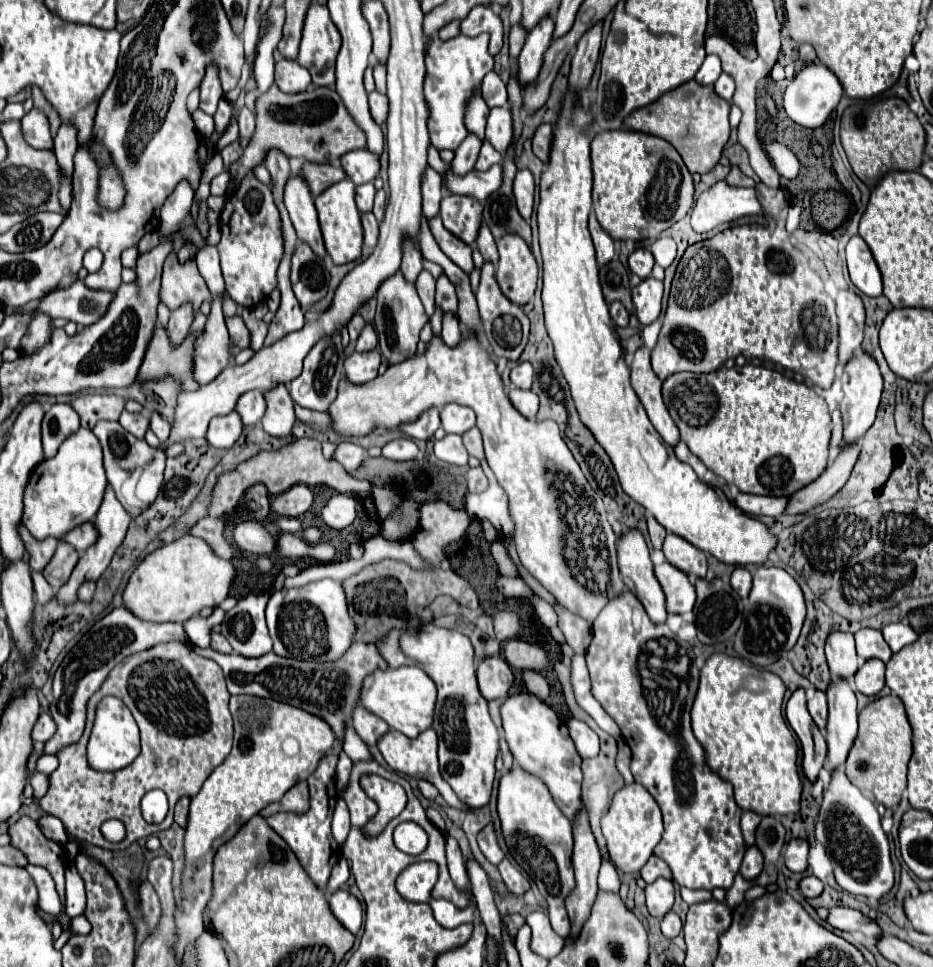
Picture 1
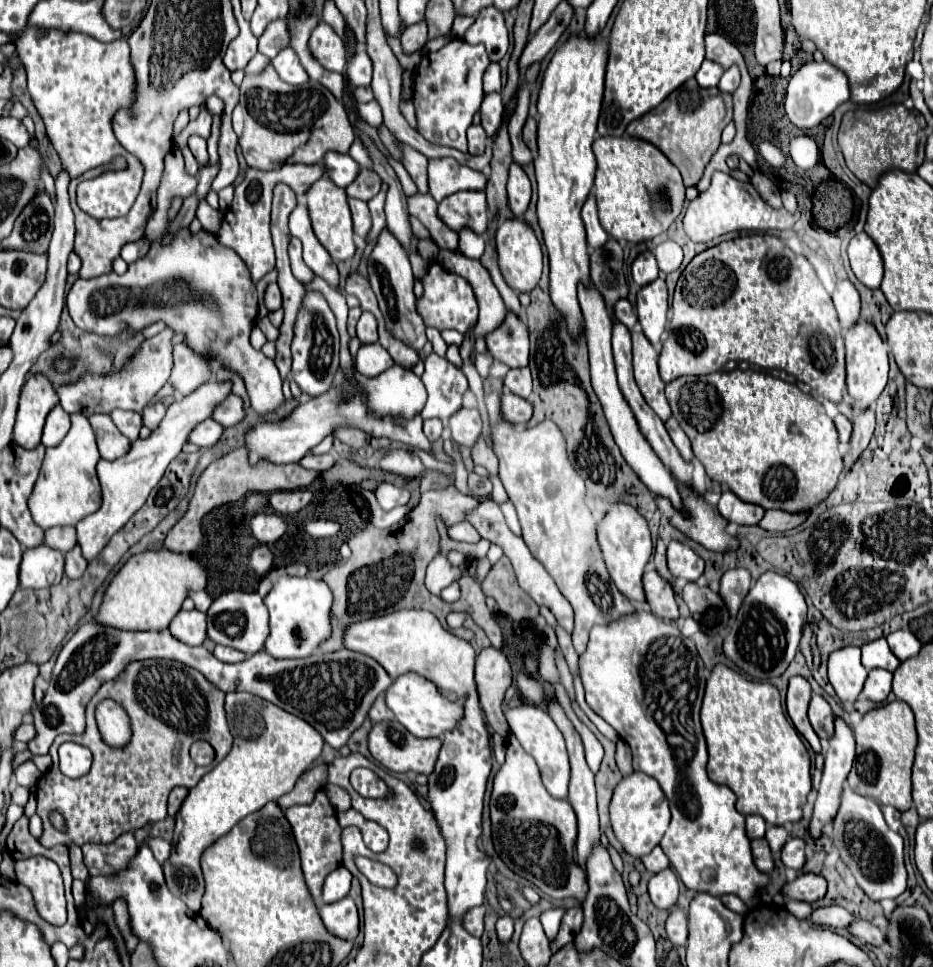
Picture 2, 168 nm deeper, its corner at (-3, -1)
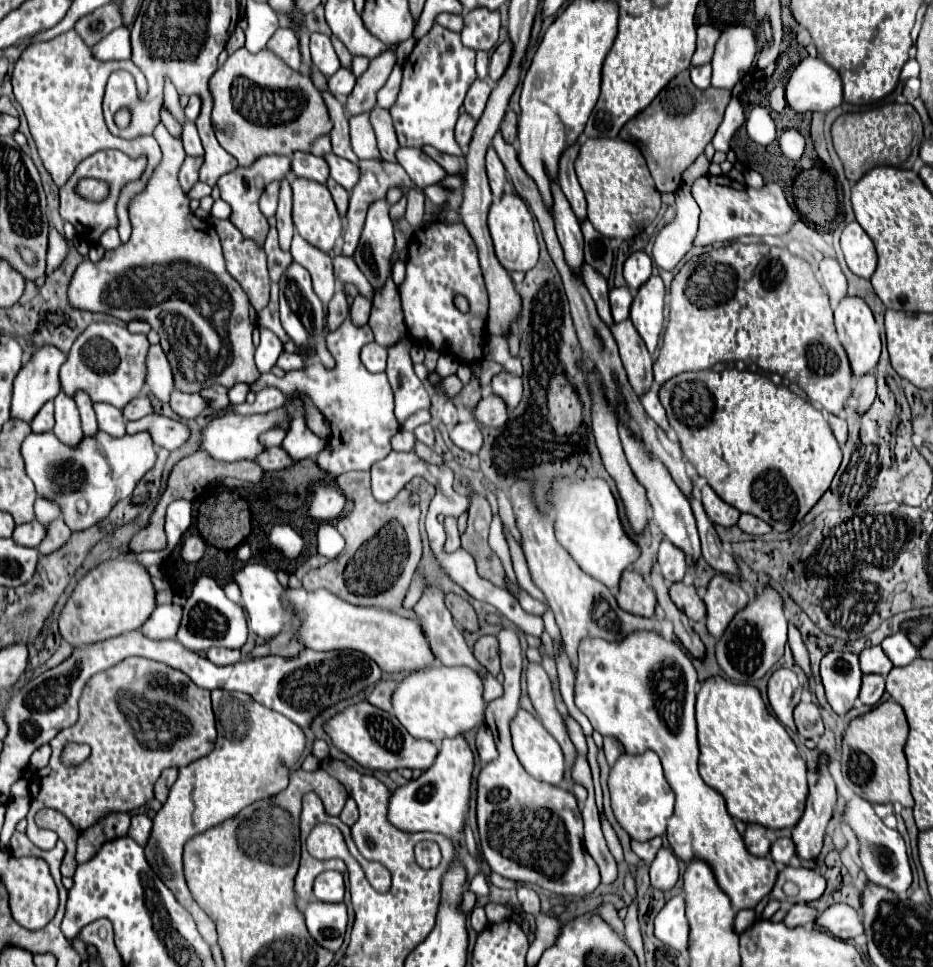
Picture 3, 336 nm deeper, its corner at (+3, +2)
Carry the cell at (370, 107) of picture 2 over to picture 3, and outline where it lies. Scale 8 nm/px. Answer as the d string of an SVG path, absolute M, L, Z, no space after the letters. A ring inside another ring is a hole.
M369 114L353 116L349 120L349 136L355 156L359 158L381 158L377 150L377 140L373 134L373 128L369 124Z

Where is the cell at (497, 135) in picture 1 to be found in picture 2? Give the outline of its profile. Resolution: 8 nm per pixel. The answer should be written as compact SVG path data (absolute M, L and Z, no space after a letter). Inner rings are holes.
M489 93L483 99L481 105L481 125L485 129L485 133L489 135L489 139L493 139L501 127L501 119L503 119L503 101L499 93Z

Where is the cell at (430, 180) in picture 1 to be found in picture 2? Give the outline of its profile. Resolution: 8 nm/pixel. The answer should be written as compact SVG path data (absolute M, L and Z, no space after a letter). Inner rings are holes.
M403 145L403 157L401 157L401 163L405 165L405 169L409 171L411 179L415 181L419 193L429 193L429 187L427 187L427 157L421 155L419 151L415 151L413 147L409 145Z

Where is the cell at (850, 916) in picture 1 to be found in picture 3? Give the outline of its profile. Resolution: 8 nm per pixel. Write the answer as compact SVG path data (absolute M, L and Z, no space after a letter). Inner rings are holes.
M793 904L787 912L787 916L783 918L785 926L789 928L797 928L797 926L813 926L815 918L817 918L817 910L807 906L807 904Z

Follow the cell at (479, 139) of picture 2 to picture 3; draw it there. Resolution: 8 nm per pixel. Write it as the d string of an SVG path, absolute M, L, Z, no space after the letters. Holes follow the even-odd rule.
M463 112L463 114L459 116L459 120L457 120L457 126L455 126L455 140L457 140L457 144L463 148L463 152L467 152L469 140L471 140L473 130L475 130L475 124L477 124L477 122L475 122L467 112Z

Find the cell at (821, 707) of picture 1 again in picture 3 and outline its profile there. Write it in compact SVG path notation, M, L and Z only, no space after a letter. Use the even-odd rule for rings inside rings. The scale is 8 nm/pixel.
M799 702L793 712L793 718L795 718L797 734L803 738L816 740L814 743L817 744L823 734L823 722L821 722L821 714L819 714L817 704L815 702Z

